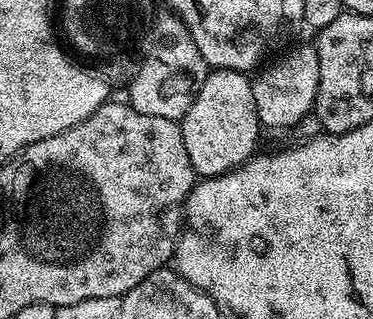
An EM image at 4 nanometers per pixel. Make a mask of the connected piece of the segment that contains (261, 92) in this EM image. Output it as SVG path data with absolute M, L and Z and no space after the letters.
M312 43L290 47L276 57L258 77L252 81L254 104L260 125L269 128L292 129L299 120L308 117L314 109L317 84L320 83L320 65L316 48Z

